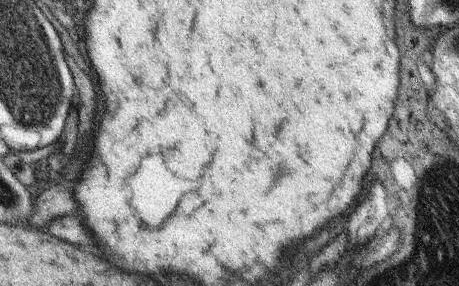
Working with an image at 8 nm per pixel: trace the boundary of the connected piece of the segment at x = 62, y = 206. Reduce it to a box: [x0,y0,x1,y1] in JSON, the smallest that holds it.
[30,181,78,225]

